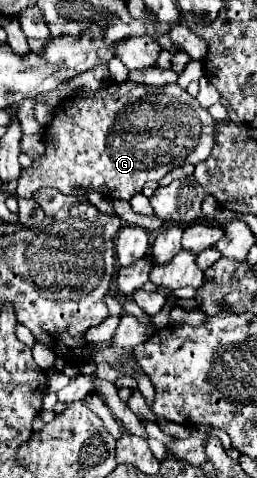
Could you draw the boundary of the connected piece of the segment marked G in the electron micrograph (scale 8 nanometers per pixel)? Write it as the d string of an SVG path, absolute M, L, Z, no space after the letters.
M123 81L123 83L111 83L105 89L99 89L97 93L83 93L83 95L75 95L69 99L63 99L57 109L55 109L55 117L53 121L47 125L45 129L45 153L43 157L35 159L31 167L21 169L19 177L19 187L17 187L17 195L21 199L30 199L33 191L41 189L41 187L55 187L59 189L63 195L73 195L75 197L75 187L81 191L99 191L99 193L109 193L109 195L117 195L121 199L131 199L135 193L139 193L143 189L143 185L147 181L159 181L161 177L165 177L169 171L173 171L175 167L183 167L187 163L201 163L211 155L211 147L215 145L215 119L209 115L209 111L205 107L201 107L201 103L191 97L185 89L181 89L179 85L163 85L163 87L145 87L133 81Z

